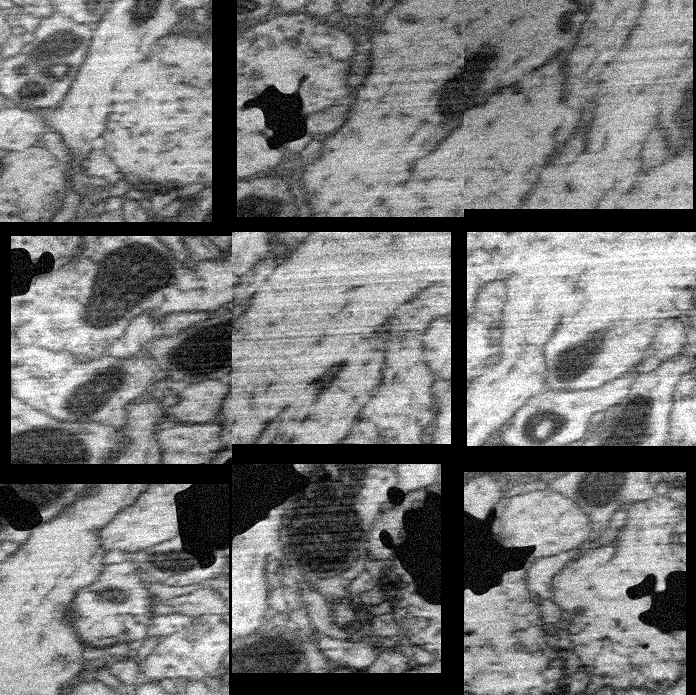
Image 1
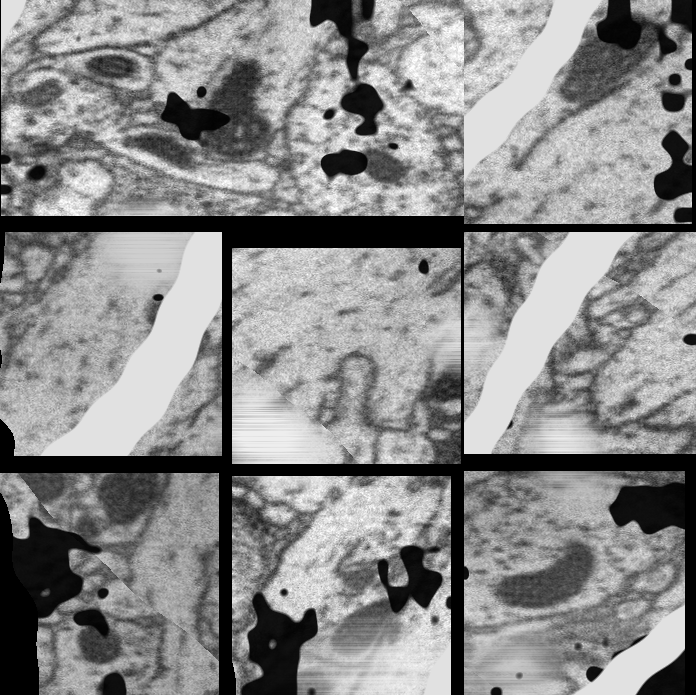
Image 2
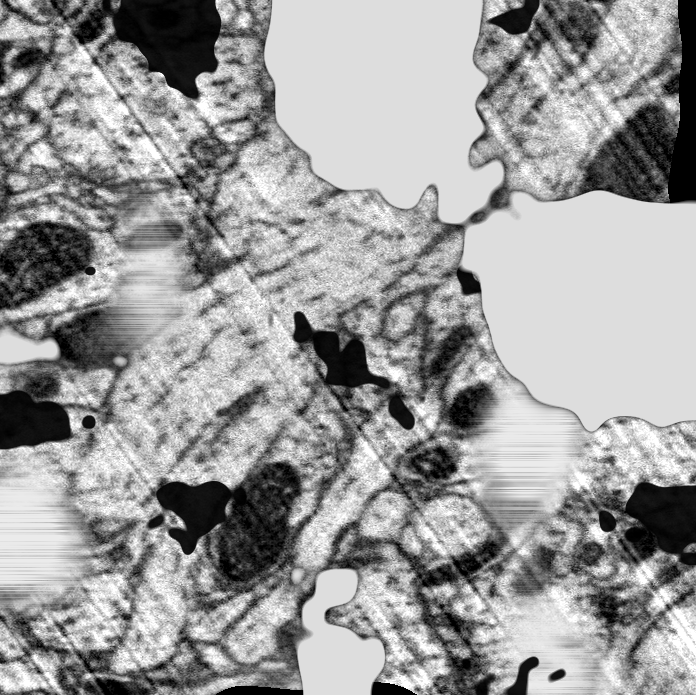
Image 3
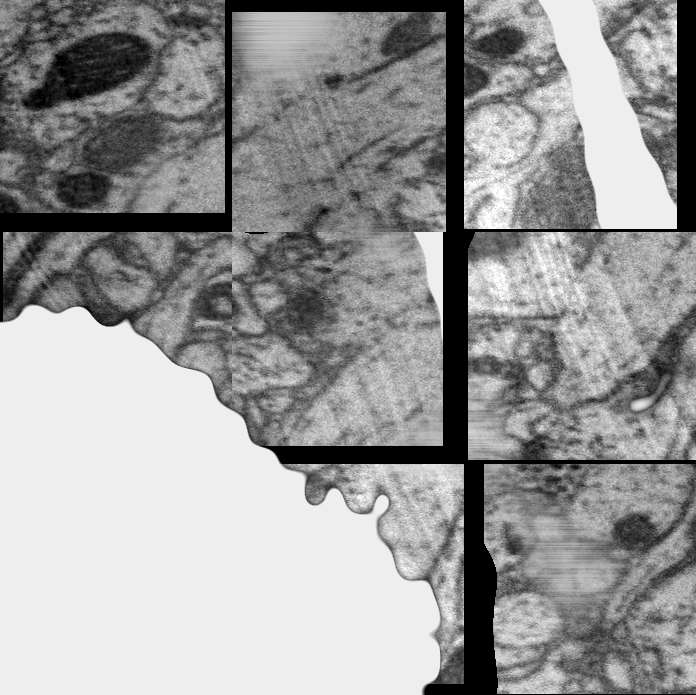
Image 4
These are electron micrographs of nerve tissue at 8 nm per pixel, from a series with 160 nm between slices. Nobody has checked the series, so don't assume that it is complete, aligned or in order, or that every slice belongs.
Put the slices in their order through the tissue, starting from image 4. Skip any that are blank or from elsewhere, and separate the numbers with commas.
4, 3, 1, 2

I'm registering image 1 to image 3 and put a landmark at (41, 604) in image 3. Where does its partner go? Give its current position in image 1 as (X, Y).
(128, 636)

